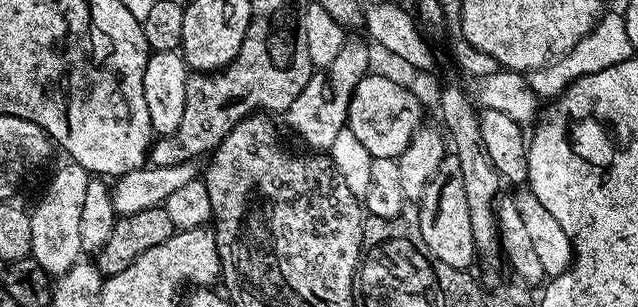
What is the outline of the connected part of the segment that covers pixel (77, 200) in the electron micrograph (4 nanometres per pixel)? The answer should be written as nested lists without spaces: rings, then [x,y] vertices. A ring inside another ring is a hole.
[[[65,162],[50,178],[41,201],[31,208],[31,256],[50,277],[61,276],[82,259],[79,220],[83,215],[83,197],[87,194],[87,182],[90,179],[90,173],[83,166]]]

